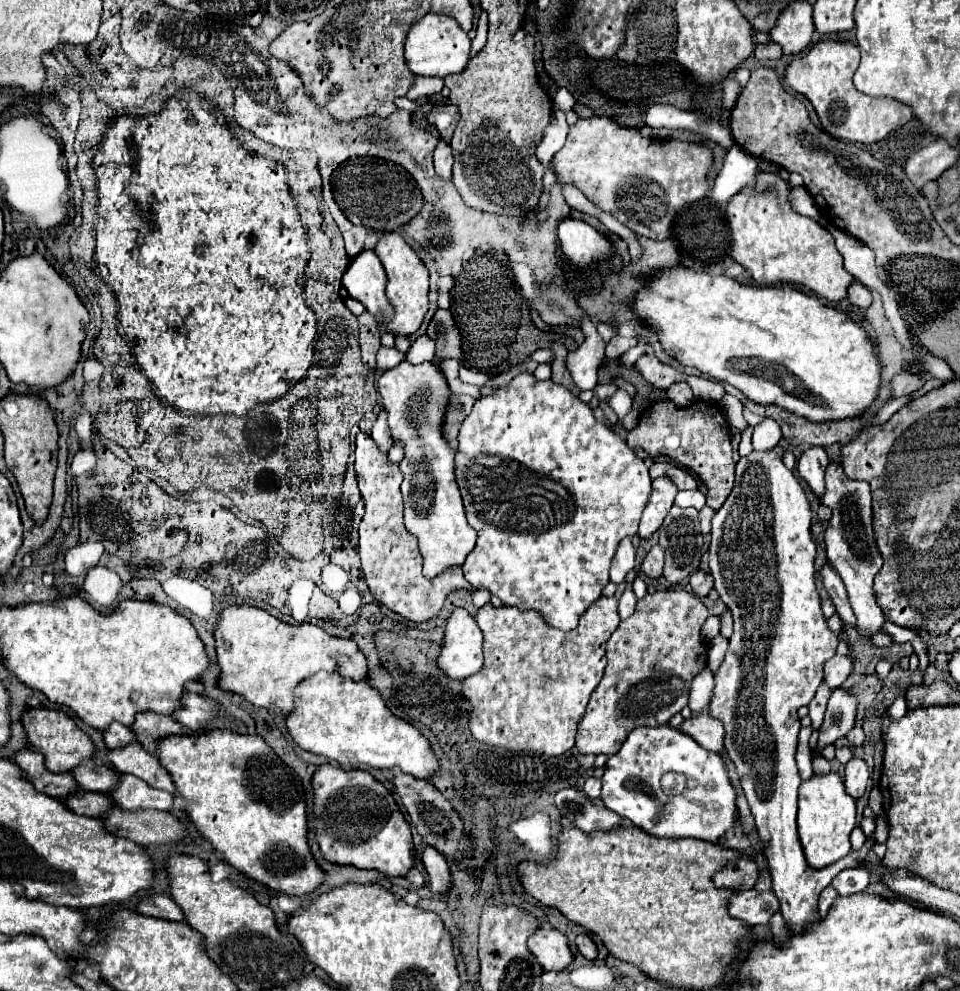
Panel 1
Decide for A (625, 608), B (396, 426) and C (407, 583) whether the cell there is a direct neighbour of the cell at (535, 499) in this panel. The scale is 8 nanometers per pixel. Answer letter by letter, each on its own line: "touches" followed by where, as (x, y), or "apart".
A: apart
B: touches (464, 509)
C: touches (473, 584)

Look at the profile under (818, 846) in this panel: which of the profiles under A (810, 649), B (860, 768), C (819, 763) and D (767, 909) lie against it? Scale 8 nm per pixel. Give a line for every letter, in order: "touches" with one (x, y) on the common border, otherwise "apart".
A: touches (801, 843)
B: touches (845, 790)
C: touches (822, 774)
D: apart

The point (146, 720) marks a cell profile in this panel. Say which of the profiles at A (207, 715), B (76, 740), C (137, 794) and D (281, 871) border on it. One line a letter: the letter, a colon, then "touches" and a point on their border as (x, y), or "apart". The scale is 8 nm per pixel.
A: touches (179, 723)
B: apart
C: apart
D: touches (164, 736)

